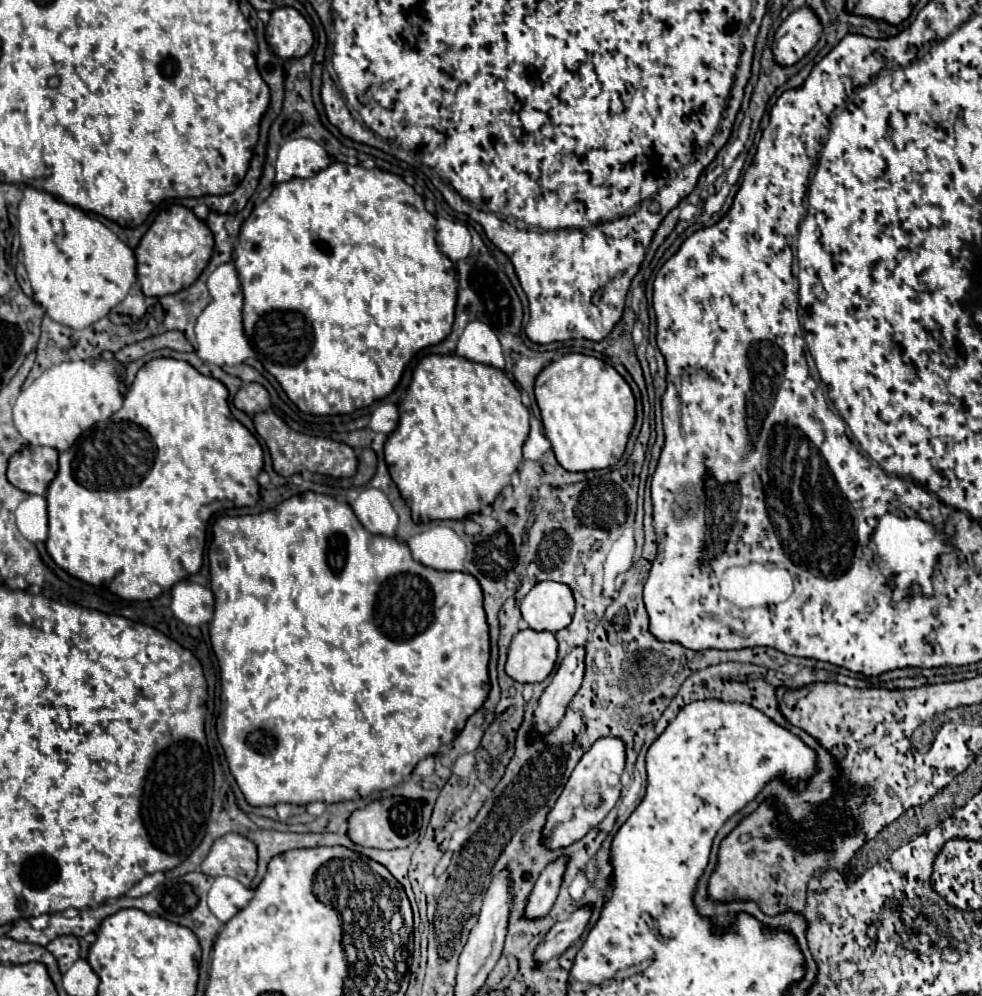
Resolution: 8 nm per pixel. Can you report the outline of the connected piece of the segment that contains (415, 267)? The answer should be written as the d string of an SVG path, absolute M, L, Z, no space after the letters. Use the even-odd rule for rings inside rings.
M343 161L331 163L327 169L315 173L309 179L291 179L285 183L277 183L271 195L253 209L249 221L241 225L239 245L235 247L233 261L245 295L243 325L249 343L257 353L255 357L279 381L283 391L301 411L311 415L343 415L353 413L361 407L369 407L373 401L387 397L395 389L405 365L417 351L441 343L451 333L457 299L457 279L455 267L451 259L447 259L439 251L436 237L436 217L425 209L421 195L417 195L415 189L407 185L399 175L383 173L381 169L369 171L359 164L349 165Z

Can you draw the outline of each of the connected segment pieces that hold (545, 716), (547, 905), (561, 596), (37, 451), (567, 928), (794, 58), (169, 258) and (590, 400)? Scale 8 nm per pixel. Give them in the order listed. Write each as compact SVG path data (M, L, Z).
M573 647L573 651L561 661L557 673L553 675L551 685L543 691L539 699L539 707L535 711L535 729L539 733L553 731L571 697L579 691L585 673L585 647Z
M559 857L557 861L549 863L541 871L541 875L539 875L531 895L529 895L527 909L525 909L525 915L529 919L543 917L553 907L553 903L557 899L557 893L559 893L559 887L561 887L561 881L563 881L563 873L567 869L567 861L569 861L567 857Z
M541 581L521 601L521 615L533 631L561 631L575 613L575 599L565 583Z
M25 447L11 457L7 479L25 493L45 495L57 473L57 455L51 447Z
M591 903L583 905L575 909L569 919L555 923L551 931L545 935L543 943L539 943L535 959L539 959L539 963L547 963L549 959L557 959L567 947L571 947L585 931L585 925L589 923L591 917L591 909L593 909Z
M809 7L795 9L775 31L773 55L777 63L793 65L805 57L811 47L819 41L821 21Z
M171 205L165 211L161 211L157 215L157 219L153 221L153 225L149 227L149 231L143 235L141 243L135 249L135 257L137 257L137 281L141 285L141 291L147 297L163 297L163 295L171 295L177 293L181 289L187 289L189 285L193 285L197 281L197 277L201 275L201 271L207 267L209 259L213 253L213 235L209 231L209 227L205 225L205 221L197 219L195 213L183 205Z
M569 353L539 373L535 397L545 435L563 469L605 469L621 459L635 423L635 397L627 381L611 365L597 357Z

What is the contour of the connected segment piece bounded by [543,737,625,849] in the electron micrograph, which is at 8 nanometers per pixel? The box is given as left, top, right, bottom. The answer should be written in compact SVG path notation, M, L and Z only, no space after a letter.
M601 737L581 757L575 771L571 773L561 797L549 811L547 825L543 829L543 843L551 849L567 847L579 841L593 825L601 823L613 809L621 793L621 773L625 769L625 743L619 737Z

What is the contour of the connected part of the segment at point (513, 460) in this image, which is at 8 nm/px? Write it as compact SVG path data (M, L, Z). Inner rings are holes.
M425 355L413 371L413 379L411 379L405 399L399 403L399 427L389 435L385 443L385 461L387 461L393 481L397 483L397 489L401 491L401 497L411 509L411 517L415 523L427 523L435 519L465 519L467 515L479 513L485 507L489 507L495 501L495 497L503 491L503 487L511 483L511 475L517 471L523 459L521 449L523 449L527 435L529 435L529 409L521 403L521 393L515 387L515 383L507 377L505 371L491 367L491 365L469 361L459 355Z

